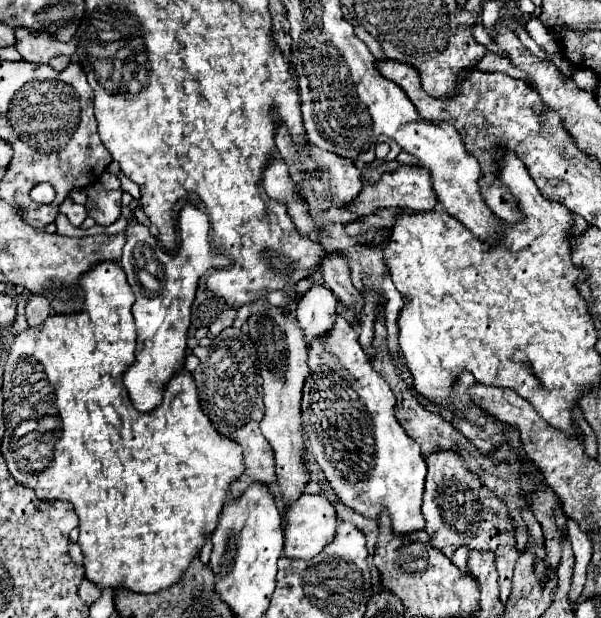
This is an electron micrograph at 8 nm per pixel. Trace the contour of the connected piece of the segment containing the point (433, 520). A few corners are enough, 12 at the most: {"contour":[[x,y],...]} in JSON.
{"contour":[[434,452],[422,514],[434,548],[494,550],[500,600],[518,558],[506,504]]}

